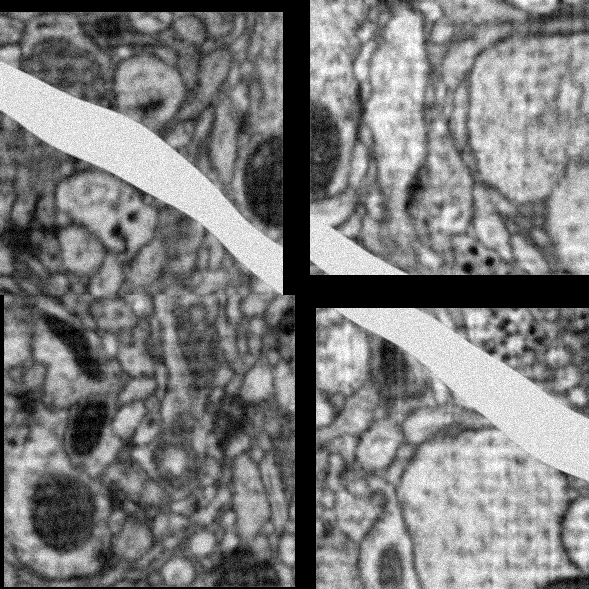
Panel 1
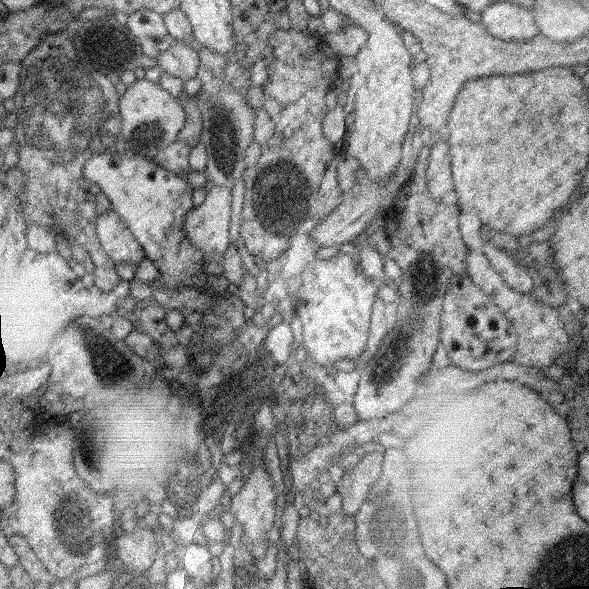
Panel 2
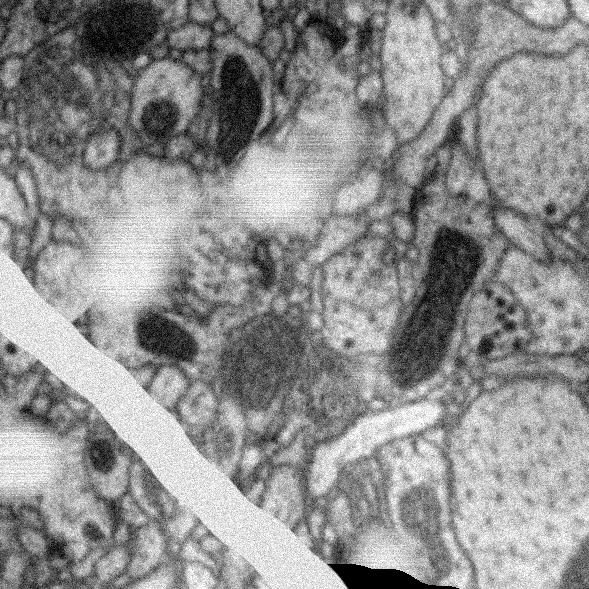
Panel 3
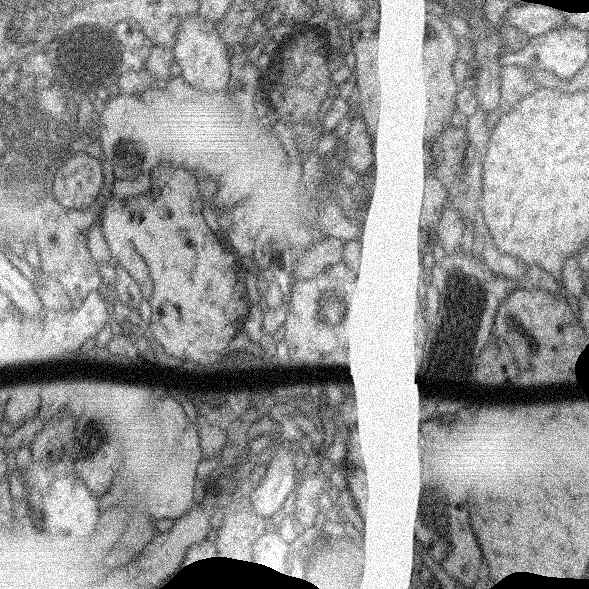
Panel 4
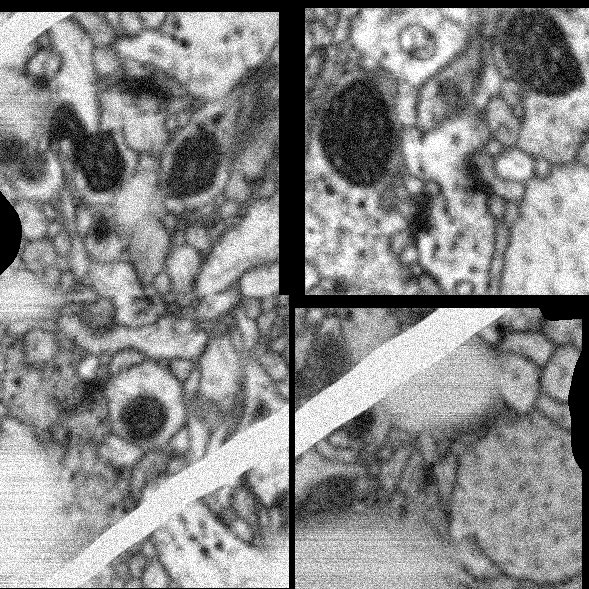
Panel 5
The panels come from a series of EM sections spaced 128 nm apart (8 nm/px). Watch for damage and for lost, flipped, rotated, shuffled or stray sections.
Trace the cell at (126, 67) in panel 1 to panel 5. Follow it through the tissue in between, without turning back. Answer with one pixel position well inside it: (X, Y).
(147, 405)

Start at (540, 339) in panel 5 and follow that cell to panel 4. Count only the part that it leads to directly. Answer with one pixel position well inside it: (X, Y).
(536, 19)

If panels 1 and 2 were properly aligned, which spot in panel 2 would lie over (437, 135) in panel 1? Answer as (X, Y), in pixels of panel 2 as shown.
(415, 163)

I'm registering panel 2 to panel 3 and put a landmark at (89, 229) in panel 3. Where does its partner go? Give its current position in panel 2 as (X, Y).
(81, 246)

